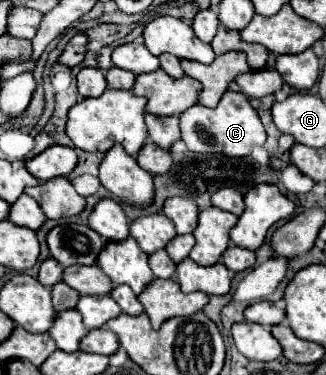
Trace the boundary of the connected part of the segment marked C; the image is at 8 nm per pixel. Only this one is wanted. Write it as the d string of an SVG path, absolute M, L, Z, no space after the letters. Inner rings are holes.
M227 90L217 104L217 108L205 108L201 104L191 106L181 116L181 140L187 144L191 152L217 152L227 156L249 156L255 146L265 144L265 128L249 104L249 100L241 92Z

